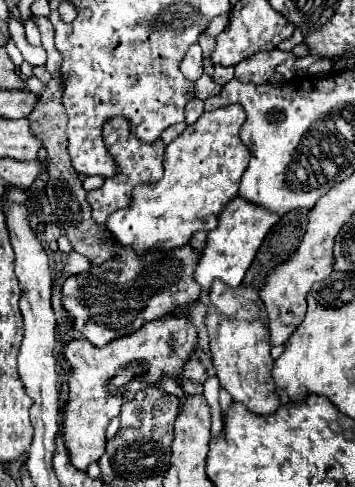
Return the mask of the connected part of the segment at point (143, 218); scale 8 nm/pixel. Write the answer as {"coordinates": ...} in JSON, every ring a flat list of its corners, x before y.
{"coordinates":[[240,104,214,112,204,112,196,124,186,126,184,134,166,146,164,178,158,184,134,188,132,206,116,210,106,226,112,236,132,246,138,254,148,250,170,250,188,244,194,232,214,230,220,210,238,194,240,178,250,162,250,150,240,140,240,126,246,114]]}

